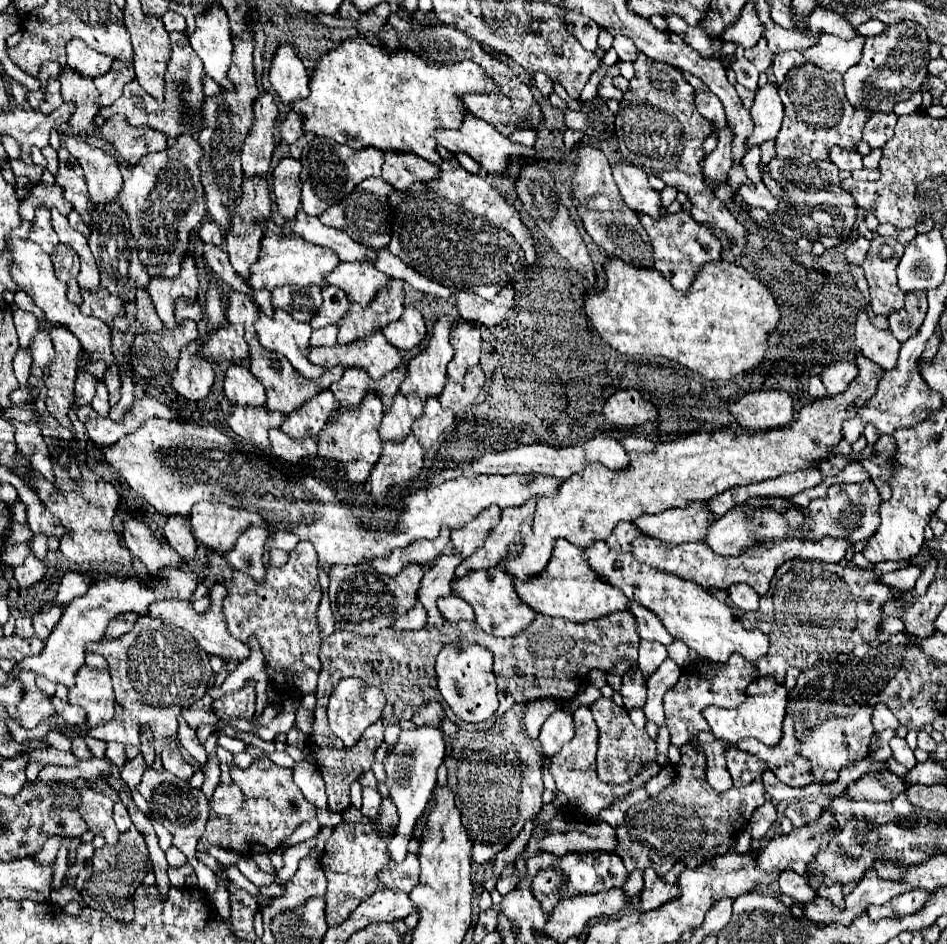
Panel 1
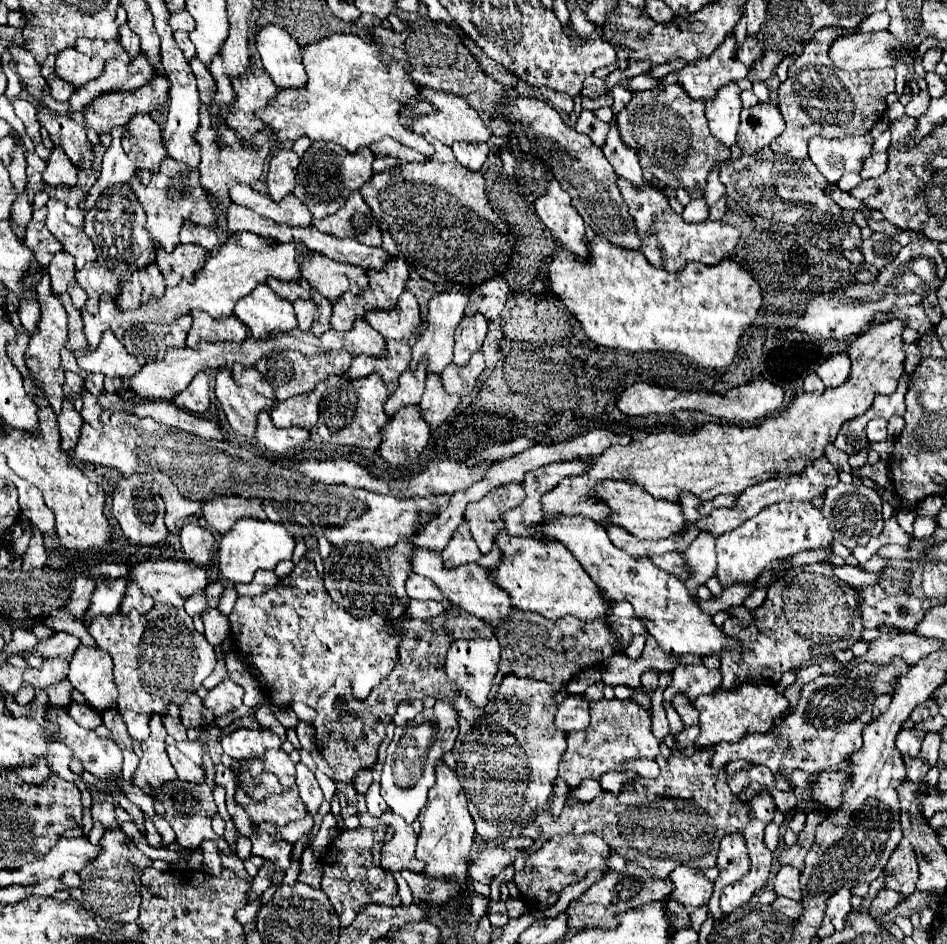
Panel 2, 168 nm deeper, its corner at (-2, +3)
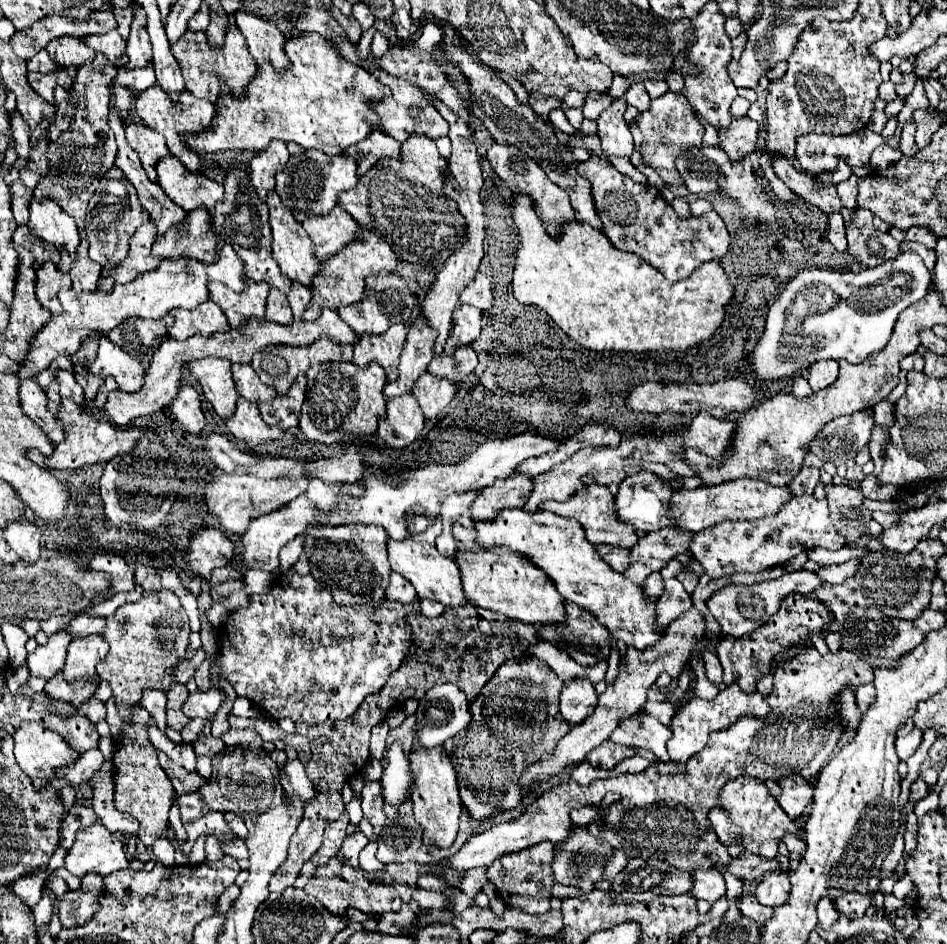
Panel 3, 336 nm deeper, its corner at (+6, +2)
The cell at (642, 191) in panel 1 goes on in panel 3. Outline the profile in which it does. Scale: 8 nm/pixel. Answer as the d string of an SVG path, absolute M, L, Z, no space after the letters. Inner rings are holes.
M614 99L612 105L600 113L598 137L608 157L628 157L634 149L632 133L624 121L626 107L628 103L624 99Z

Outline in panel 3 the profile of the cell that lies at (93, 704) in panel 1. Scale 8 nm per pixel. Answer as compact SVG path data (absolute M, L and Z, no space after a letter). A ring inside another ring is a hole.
M102 635L74 637L68 649L68 659L62 669L66 681L92 677L96 673L96 663L108 653L108 641Z

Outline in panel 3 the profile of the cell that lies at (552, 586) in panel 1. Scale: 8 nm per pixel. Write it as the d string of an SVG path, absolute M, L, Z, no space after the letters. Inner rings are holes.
M454 525L452 533L458 545L458 557L454 557L454 561L458 563L458 569L462 571L462 589L466 593L466 599L472 605L498 611L506 615L508 619L518 619L524 623L546 623L546 621L566 619L564 601L560 593L554 589L546 573L534 567L528 559L502 547L478 549L474 527L466 529L462 525Z

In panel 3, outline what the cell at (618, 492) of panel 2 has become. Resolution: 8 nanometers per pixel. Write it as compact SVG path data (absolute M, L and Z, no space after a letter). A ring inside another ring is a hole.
M584 475L582 483L584 483L584 487L580 491L576 491L568 501L564 501L564 503L546 501L546 503L542 503L542 509L550 509L550 511L554 511L554 513L558 513L562 517L576 519L584 527L586 539L592 545L614 545L614 547L624 547L624 549L634 547L638 543L638 535L634 533L632 525L626 525L624 521L620 521L616 517L616 513L614 513L614 497L608 491L608 487L598 485L594 481L594 477L590 477L590 475Z

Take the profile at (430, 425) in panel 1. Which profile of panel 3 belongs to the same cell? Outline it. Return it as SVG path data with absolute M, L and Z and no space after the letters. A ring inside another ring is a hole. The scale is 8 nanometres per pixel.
M422 373L414 383L414 395L418 397L420 409L426 419L436 417L456 395L458 385L448 379L434 377L430 373Z

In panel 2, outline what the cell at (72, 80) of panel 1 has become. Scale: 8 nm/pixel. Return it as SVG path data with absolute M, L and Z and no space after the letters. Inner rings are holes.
M68 48L66 52L60 52L56 56L56 74L74 84L74 88L84 86L86 82L98 78L102 74L104 62L98 58L90 58L76 48Z

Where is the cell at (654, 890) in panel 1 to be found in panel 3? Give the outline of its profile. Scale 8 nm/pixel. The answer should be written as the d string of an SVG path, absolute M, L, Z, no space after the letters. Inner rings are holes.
M710 869L710 871L694 871L694 887L690 889L690 893L696 899L704 899L708 903L718 901L720 897L726 895L726 885L724 885L724 877Z

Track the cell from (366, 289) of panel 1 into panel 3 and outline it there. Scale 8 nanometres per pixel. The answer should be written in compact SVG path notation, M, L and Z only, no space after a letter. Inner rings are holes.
M270 193L270 197L266 197L266 203L270 207L270 229L272 229L272 251L274 251L274 259L280 265L280 271L284 275L288 275L294 281L300 281L302 285L310 285L312 275L316 275L322 267L322 261L318 261L314 257L314 243L310 241L310 237L306 237L304 227L298 227L298 221L290 215L290 209L286 209L280 201L280 197L276 193Z

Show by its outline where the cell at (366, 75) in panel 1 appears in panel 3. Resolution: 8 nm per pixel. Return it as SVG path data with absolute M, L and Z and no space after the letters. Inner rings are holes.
M302 33L286 41L284 51L290 59L288 71L276 71L270 65L258 65L258 73L246 87L244 99L236 99L230 89L222 87L220 101L216 103L216 121L212 121L210 131L184 135L182 141L194 153L216 153L216 151L260 151L266 149L270 141L294 141L304 149L318 149L326 155L340 155L346 147L362 141L374 129L378 115L370 109L370 99L382 99L390 95L390 89L382 85L374 75L366 73L360 65L348 63L336 53L336 45L320 37L318 33Z

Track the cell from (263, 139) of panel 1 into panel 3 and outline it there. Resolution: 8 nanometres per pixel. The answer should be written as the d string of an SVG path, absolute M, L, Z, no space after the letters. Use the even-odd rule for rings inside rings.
M234 21L228 23L226 41L224 41L222 49L212 49L206 41L204 31L186 31L180 37L180 41L176 41L172 45L172 53L174 53L176 61L180 63L180 69L182 69L184 81L186 81L186 89L194 97L204 97L204 99L210 99L212 103L218 101L220 79L226 81L226 85L232 89L234 97L242 99L246 85L256 75L256 61L250 57L250 51L246 49L246 39L242 37L242 33L238 33L238 27L234 25Z

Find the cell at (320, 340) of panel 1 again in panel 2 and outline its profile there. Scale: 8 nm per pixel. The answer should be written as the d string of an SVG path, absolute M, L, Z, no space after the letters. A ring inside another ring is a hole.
M312 290L312 302L316 302L320 306L320 310L318 310L318 316L316 316L310 332L314 336L320 336L322 332L330 330L330 312L332 312L330 308L332 308L332 302L326 300L322 294L318 294L316 290Z

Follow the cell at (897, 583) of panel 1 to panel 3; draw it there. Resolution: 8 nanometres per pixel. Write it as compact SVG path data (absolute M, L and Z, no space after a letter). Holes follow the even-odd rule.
M794 571L794 573L786 573L780 579L774 581L764 581L764 583L756 583L756 585L730 585L724 587L722 591L714 593L708 601L706 607L708 611L714 615L714 619L718 621L720 629L724 635L730 637L742 637L746 633L752 633L754 629L762 627L778 609L780 609L780 601L786 599L788 595L800 593L800 595L810 595L812 591L816 591L820 587L822 579L816 573L810 571Z

